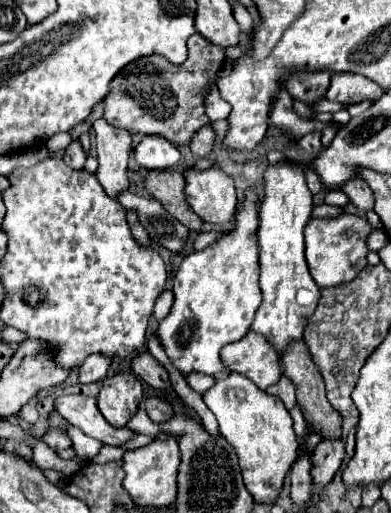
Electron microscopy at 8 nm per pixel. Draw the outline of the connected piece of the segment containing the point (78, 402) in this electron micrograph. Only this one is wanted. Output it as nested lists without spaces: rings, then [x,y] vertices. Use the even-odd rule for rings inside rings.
[[[58,396],[56,398],[56,412],[64,416],[72,426],[80,428],[86,436],[96,438],[108,446],[118,446],[130,440],[132,432],[128,428],[114,428],[100,416],[96,406],[96,398],[92,396]]]

